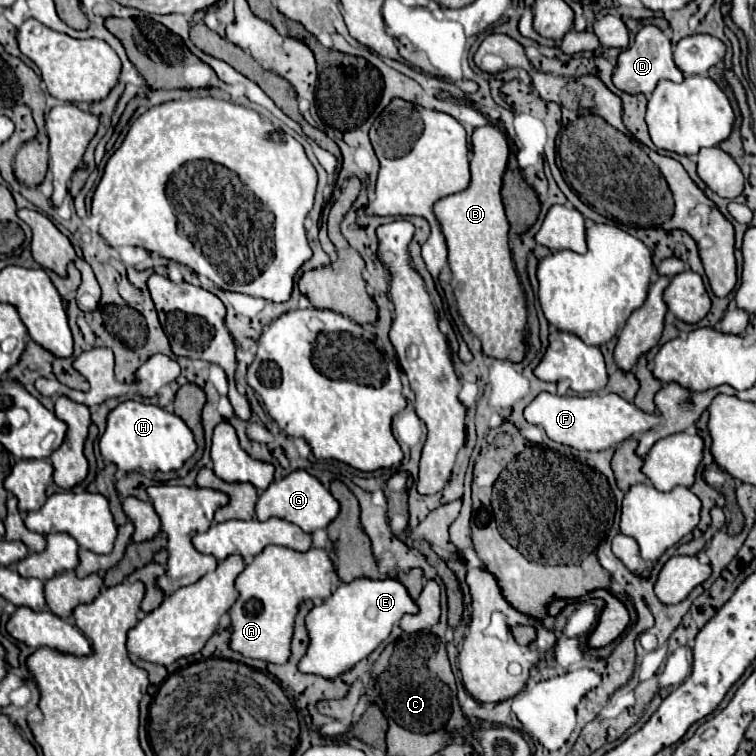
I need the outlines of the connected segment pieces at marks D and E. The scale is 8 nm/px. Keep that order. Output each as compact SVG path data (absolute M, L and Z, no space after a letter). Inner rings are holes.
M645 25L637 33L633 45L627 47L625 51L621 51L617 69L613 73L613 83L615 83L615 87L619 87L621 91L631 93L631 95L637 95L637 93L651 95L653 89L657 87L657 83L661 79L669 79L669 81L681 83L683 81L683 73L673 63L673 57L671 57L671 41L655 25Z
M355 579L351 583L341 583L339 589L321 605L313 607L305 619L309 647L299 661L299 671L319 675L329 681L337 679L373 653L389 637L391 627L407 613L415 615L417 605L397 579Z

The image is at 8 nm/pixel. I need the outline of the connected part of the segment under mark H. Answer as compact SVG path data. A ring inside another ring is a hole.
M125 401L117 405L107 417L107 429L99 439L99 451L103 459L117 465L125 473L137 469L143 471L173 471L179 469L193 453L197 445L191 429L175 413L167 413L161 407L145 405L137 401Z

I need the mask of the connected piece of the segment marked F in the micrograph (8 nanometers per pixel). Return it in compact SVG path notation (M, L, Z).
M541 393L525 409L525 419L533 425L543 427L549 439L573 447L577 451L603 451L617 447L631 435L645 433L659 423L657 415L643 413L633 403L625 401L615 393L593 397L559 397L551 393Z

